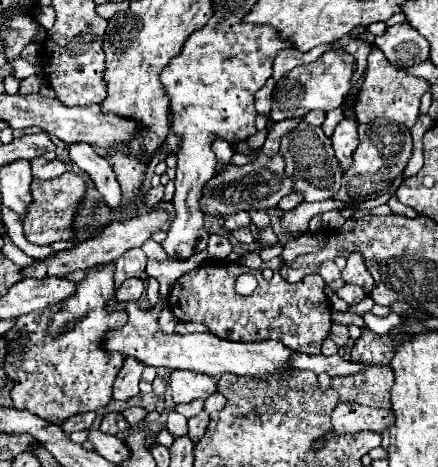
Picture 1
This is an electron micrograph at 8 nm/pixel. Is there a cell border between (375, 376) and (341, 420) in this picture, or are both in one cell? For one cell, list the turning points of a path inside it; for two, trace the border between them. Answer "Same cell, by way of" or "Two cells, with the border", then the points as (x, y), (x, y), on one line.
Two cells, with the border (338, 401), (344, 403), (357, 403), (360, 405), (382, 409), (391, 408)

